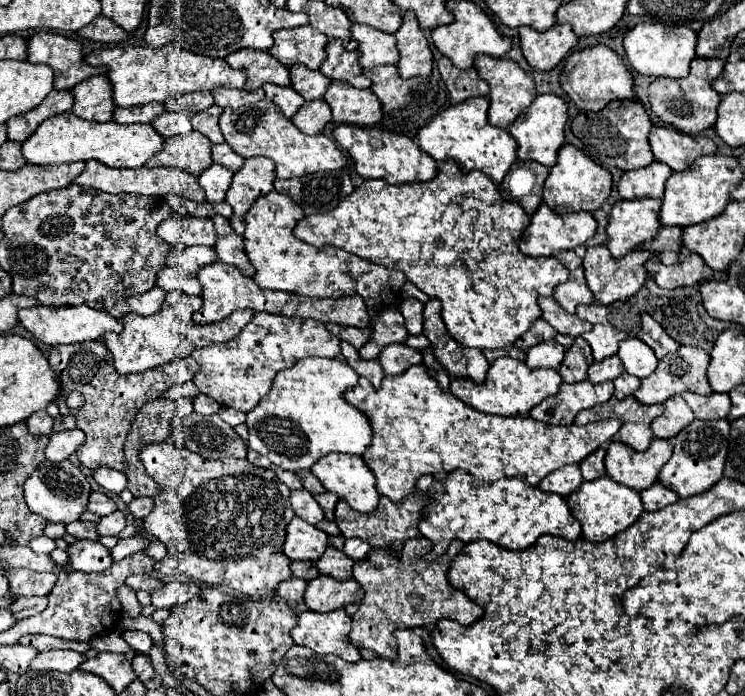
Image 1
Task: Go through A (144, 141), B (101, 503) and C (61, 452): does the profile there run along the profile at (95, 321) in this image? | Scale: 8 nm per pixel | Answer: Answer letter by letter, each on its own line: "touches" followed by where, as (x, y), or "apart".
A: apart
B: apart
C: apart

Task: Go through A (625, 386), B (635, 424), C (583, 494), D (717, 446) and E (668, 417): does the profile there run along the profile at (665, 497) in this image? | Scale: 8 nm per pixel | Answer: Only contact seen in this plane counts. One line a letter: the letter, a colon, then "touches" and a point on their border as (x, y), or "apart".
A: apart
B: apart
C: touches (641, 501)
D: touches (669, 488)
E: apart

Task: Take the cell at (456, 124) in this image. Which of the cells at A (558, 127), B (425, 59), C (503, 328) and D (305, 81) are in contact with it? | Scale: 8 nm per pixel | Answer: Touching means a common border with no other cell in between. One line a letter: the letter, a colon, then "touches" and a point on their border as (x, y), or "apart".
A: touches (515, 142)
B: apart
C: touches (471, 170)
D: apart

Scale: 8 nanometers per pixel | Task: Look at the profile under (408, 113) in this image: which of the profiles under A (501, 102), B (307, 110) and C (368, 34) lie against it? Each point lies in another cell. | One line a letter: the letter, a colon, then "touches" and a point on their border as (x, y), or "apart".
A: apart
B: apart
C: touches (379, 65)

